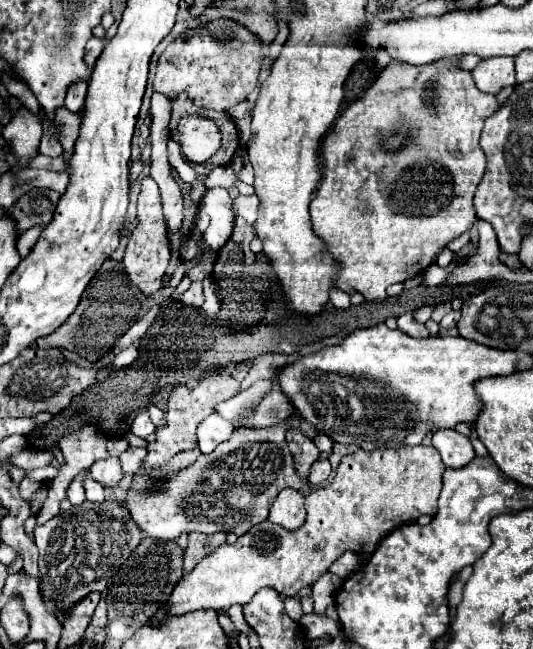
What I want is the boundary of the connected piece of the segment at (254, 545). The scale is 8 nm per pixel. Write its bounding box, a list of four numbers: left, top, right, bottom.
[152,446,446,628]

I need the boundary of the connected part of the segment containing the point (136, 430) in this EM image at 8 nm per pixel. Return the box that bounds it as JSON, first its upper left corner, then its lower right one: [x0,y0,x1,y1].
[130,410,156,438]

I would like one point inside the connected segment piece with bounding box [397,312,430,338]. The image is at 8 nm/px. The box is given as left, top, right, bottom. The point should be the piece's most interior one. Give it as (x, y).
(406, 323)

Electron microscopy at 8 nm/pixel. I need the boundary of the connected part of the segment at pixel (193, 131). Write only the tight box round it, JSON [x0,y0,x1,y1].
[178,114,220,164]

